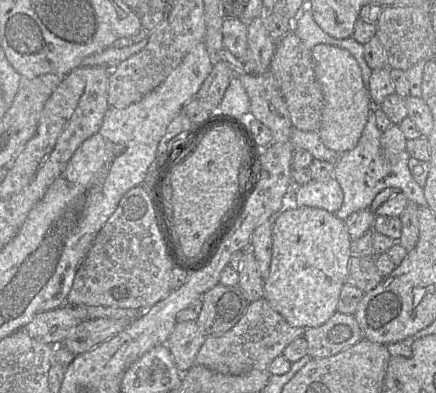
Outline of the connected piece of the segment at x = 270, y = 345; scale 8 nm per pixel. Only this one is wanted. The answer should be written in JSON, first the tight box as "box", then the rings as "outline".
{"box":[195,298,308,375],"outline":[[[265,298],[249,303],[244,315],[229,331],[218,336],[207,336],[195,364],[227,375],[246,374],[252,370],[267,370],[272,361],[282,355],[295,339],[304,336],[308,328],[291,326]]]}

